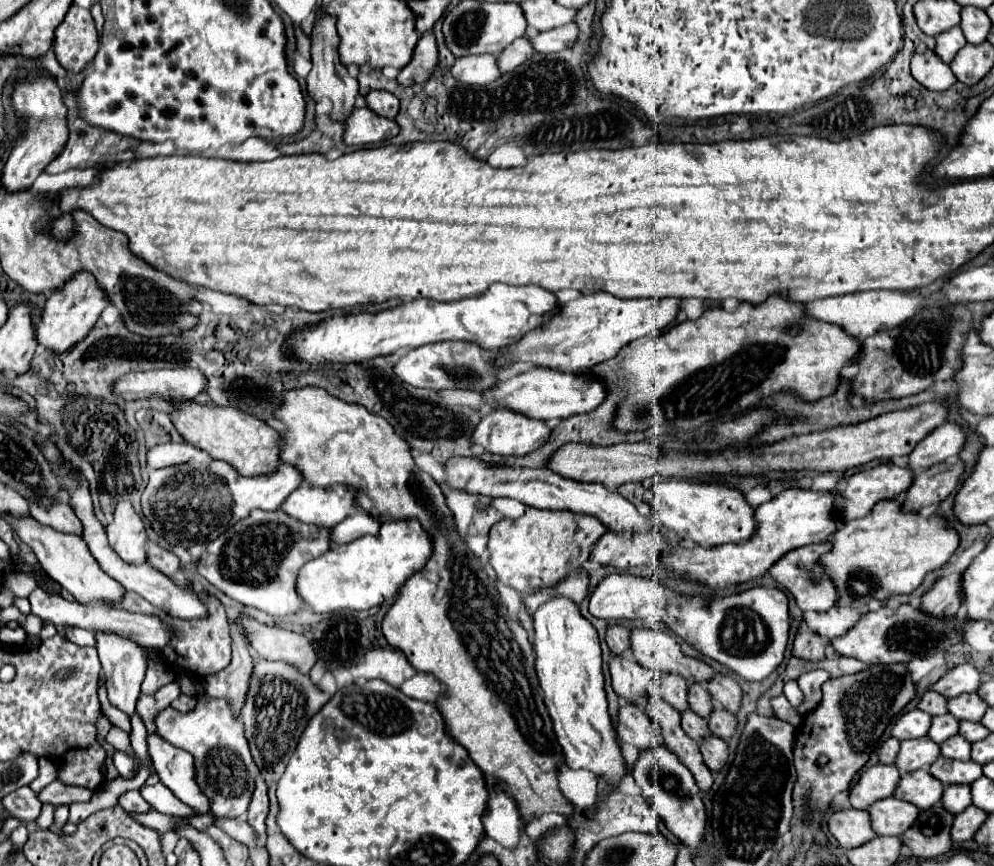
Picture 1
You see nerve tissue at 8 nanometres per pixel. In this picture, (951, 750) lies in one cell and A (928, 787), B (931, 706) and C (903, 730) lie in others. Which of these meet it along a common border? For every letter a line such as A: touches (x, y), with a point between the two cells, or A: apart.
A: apart
B: apart
C: apart

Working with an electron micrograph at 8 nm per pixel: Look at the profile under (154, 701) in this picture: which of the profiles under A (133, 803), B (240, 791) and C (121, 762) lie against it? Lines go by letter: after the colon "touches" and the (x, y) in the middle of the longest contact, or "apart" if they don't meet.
A: apart
B: touches (156, 716)
C: apart

